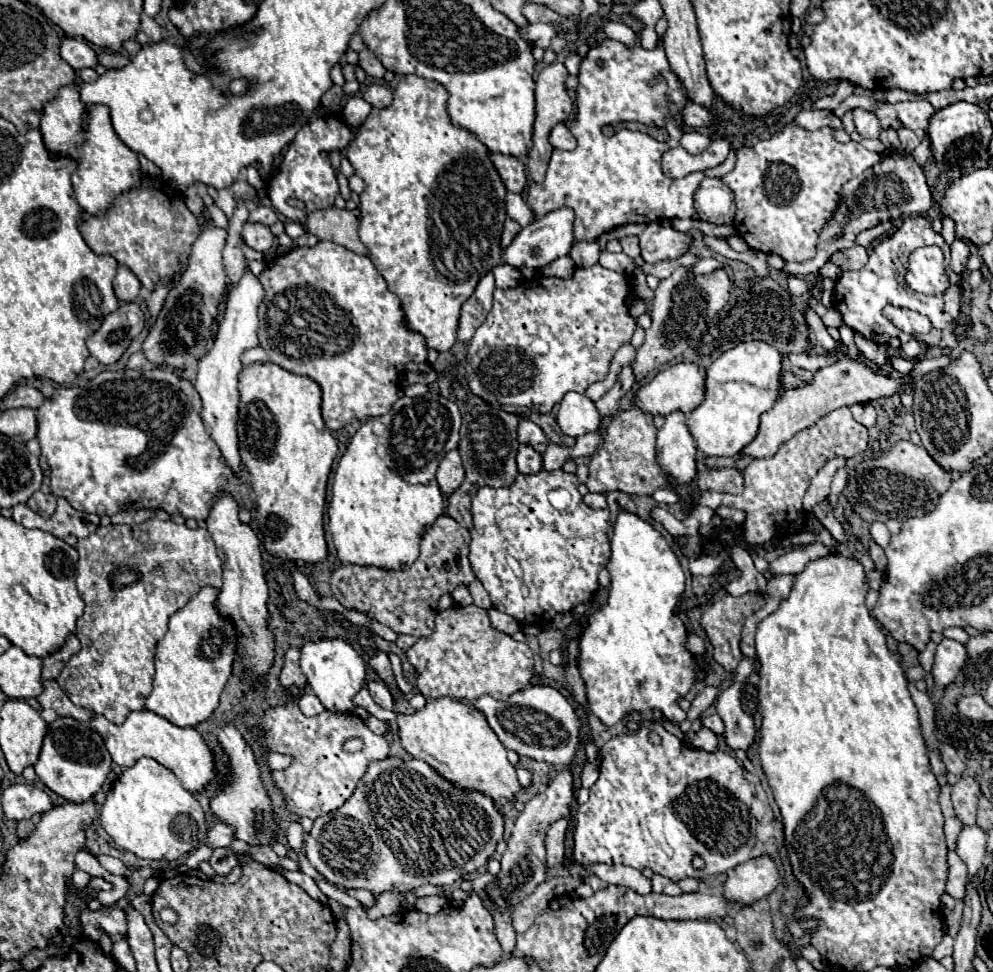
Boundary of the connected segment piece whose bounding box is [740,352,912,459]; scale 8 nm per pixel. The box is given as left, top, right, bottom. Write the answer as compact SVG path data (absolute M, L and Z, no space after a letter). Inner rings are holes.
M848 352L842 361L818 369L814 375L814 381L800 387L800 389L792 389L786 391L776 405L766 411L760 419L760 429L758 435L752 439L752 443L748 443L740 453L744 457L752 457L752 459L766 459L766 457L774 457L778 453L778 449L790 439L794 437L798 431L810 427L818 417L838 409L838 407L850 407L854 403L868 403L880 397L888 397L900 391L900 385L910 381L912 377L904 377L904 379L892 379L892 377L882 377L878 375L874 369L864 367L860 363L854 363L850 359Z

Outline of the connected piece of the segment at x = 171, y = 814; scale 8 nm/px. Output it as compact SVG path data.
M142 757L136 765L124 769L106 793L100 809L100 825L112 837L114 845L134 853L140 859L174 863L196 849L206 833L206 817L200 803L180 781L158 761Z

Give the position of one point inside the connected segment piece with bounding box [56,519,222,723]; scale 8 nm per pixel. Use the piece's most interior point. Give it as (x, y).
(132, 578)

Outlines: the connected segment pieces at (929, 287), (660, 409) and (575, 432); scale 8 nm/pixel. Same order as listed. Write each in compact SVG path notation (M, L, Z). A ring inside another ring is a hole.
M922 247L910 255L906 273L908 285L924 295L936 295L948 289L948 277L944 273L944 255L940 247Z
M678 363L664 371L660 371L650 383L640 387L632 399L632 405L638 407L646 415L670 415L674 411L682 411L688 415L692 409L696 409L704 401L704 369L692 365L692 363Z
M570 391L568 395L564 395L560 403L556 423L564 435L580 437L588 431L598 431L600 415L590 399L586 399L580 393Z

